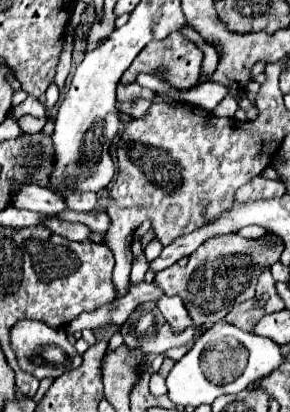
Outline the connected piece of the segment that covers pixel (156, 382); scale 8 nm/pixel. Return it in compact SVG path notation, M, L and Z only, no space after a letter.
M153 374L151 382L149 382L149 390L153 396L161 396L167 394L167 386L165 386L165 378L161 374Z

